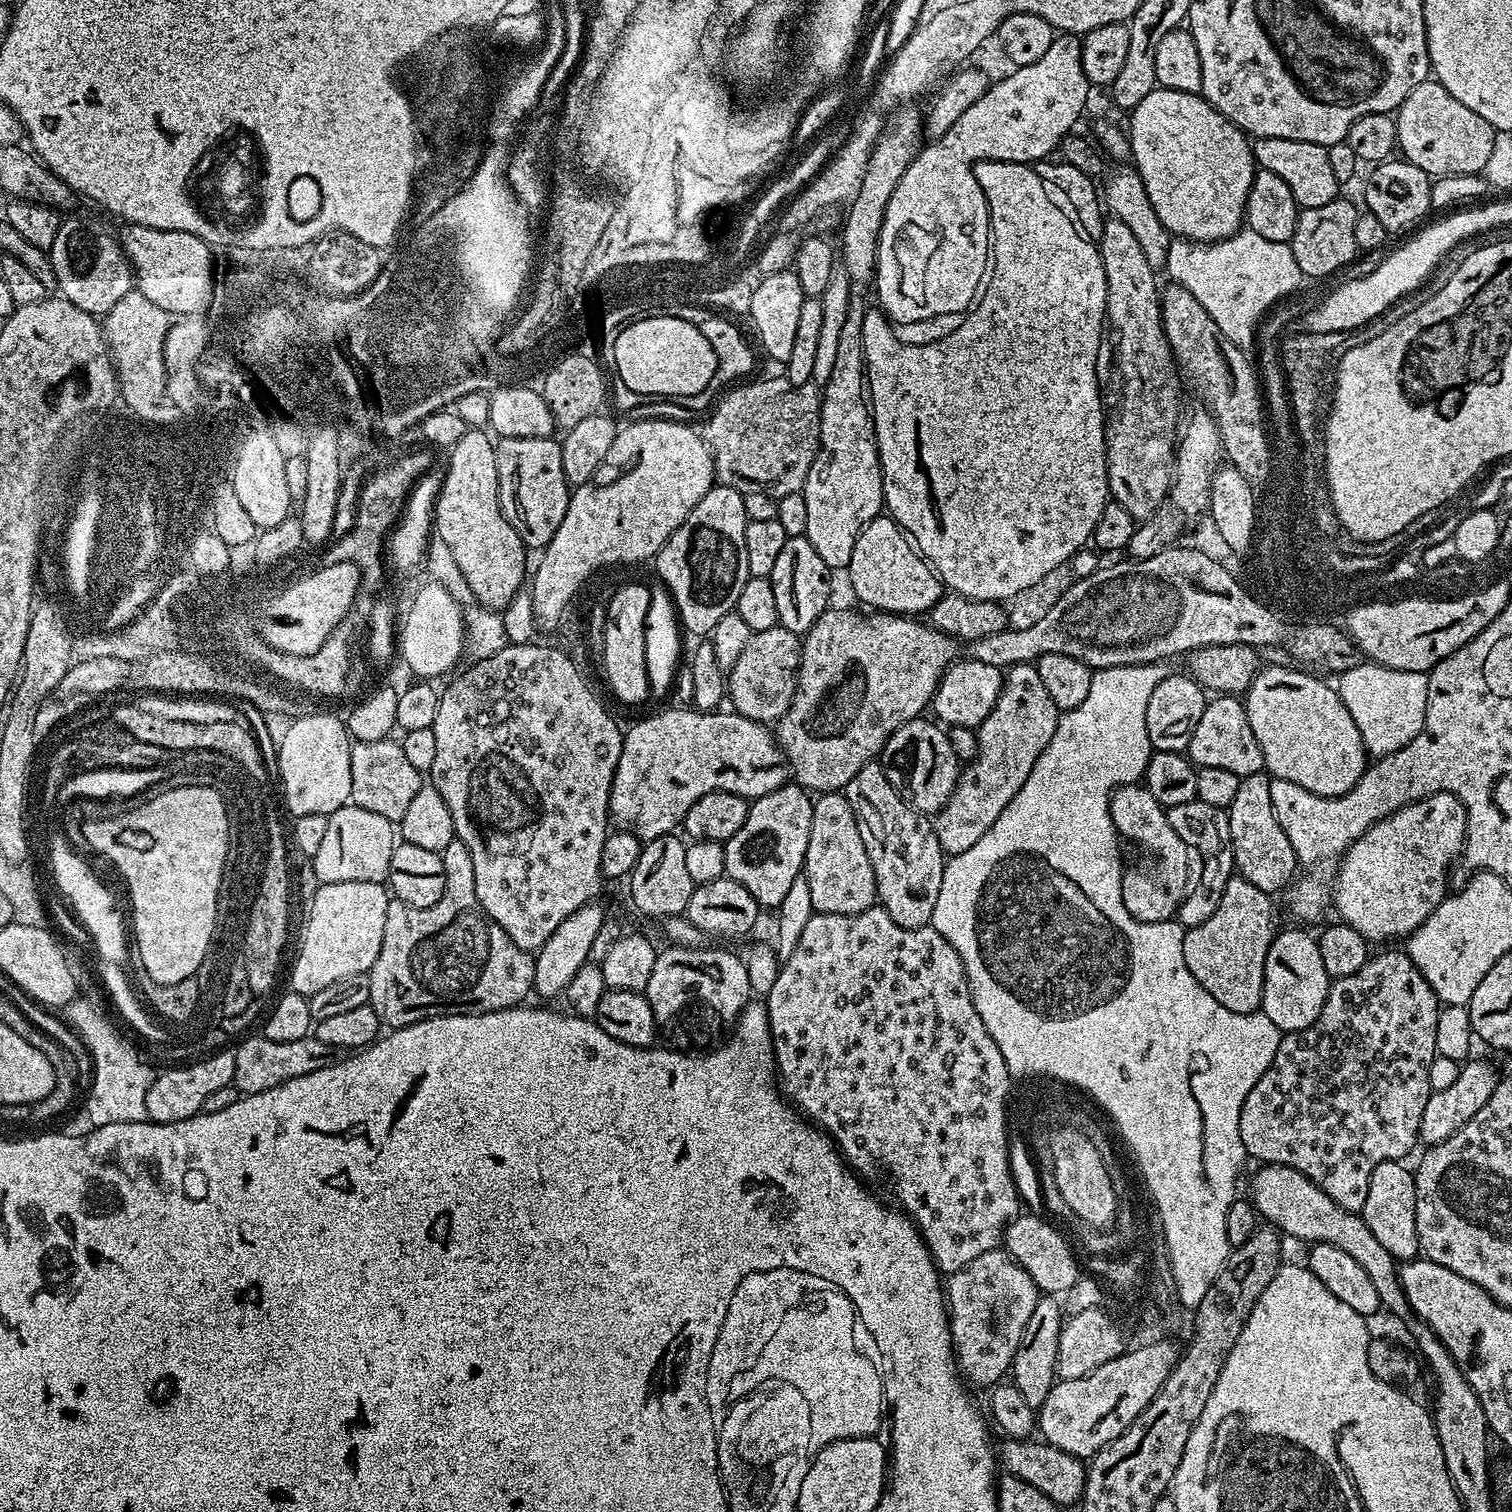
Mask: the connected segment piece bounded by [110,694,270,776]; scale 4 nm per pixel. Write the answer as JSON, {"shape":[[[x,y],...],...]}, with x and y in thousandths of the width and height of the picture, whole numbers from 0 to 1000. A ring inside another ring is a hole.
{"shape":[[[93,459],[91,463],[85,466],[79,466],[75,470],[73,474],[73,478],[77,479],[83,483],[91,491],[99,491],[99,493],[107,493],[112,495],[114,499],[119,499],[119,493],[124,493],[124,499],[129,498],[134,495],[143,495],[150,497],[153,501],[161,503],[163,509],[167,513],[178,513],[178,509],[175,506],[175,500],[172,498],[172,492],[164,479],[164,476],[158,471],[156,467],[149,464],[149,479],[147,479],[147,475],[143,478],[139,476],[107,476],[107,459]]]}

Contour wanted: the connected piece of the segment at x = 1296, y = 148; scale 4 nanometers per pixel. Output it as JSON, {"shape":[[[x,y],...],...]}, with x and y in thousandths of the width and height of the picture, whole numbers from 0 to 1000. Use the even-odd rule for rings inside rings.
{"shape":[[[856,91],[829,92],[827,96],[831,112],[837,111],[840,112],[840,115],[845,115],[845,118],[848,118],[848,120],[853,123],[853,128],[856,128],[860,138],[877,136],[877,134],[887,129],[888,120],[882,118],[878,98],[872,97],[869,94],[858,94]]]}

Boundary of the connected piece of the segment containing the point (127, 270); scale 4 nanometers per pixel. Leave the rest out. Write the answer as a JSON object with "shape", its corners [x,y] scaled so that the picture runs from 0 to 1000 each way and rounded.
{"shape":[[[48,143],[40,145],[38,157],[36,157],[36,163],[33,165],[36,173],[36,181],[38,181],[38,193],[42,198],[49,200],[52,205],[57,205],[60,209],[68,210],[71,206],[75,205],[81,197],[89,190],[89,178],[83,169],[77,154],[69,146],[63,146],[61,143]]]}

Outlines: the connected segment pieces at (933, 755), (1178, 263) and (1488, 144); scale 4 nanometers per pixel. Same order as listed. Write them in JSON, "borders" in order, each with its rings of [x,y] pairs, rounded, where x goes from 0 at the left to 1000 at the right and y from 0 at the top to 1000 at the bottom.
{"borders":[[[[611,476],[603,476],[591,483],[591,485],[589,485],[589,488],[585,491],[585,496],[581,503],[585,506],[589,520],[592,524],[595,524],[600,532],[609,538],[618,538],[626,533],[628,525],[632,521],[636,508],[626,483],[621,478]]],[[[825,151],[810,159],[791,159],[777,157],[770,180],[776,187],[787,192],[806,214],[808,221],[821,231],[830,227],[831,216],[837,208],[862,185],[854,162],[841,160]]],[[[945,52],[935,57],[935,60],[933,60],[931,64],[926,68],[922,79],[923,94],[928,105],[943,112],[944,117],[981,114],[988,97],[989,85],[985,83],[985,81],[983,81],[983,78],[975,75],[972,70],[967,70],[967,67],[964,67],[964,65],[962,65],[962,62],[959,62],[959,60],[954,58],[949,52]]]]}

